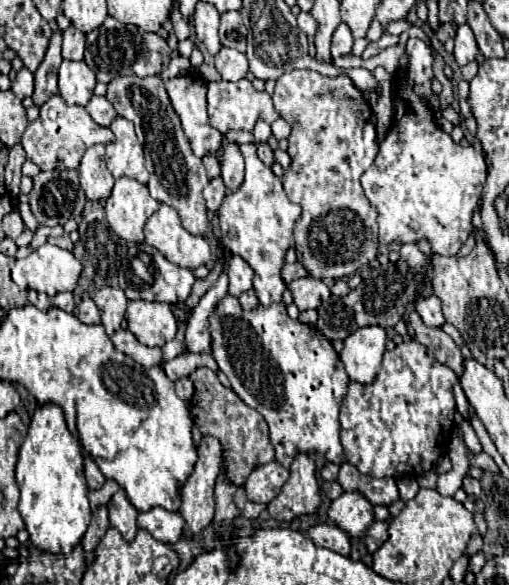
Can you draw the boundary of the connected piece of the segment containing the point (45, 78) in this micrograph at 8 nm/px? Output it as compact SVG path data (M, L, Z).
M53 32L45 60L35 72L35 92L31 96L35 106L45 104L53 94L57 94L57 68L61 60L63 60L61 58L61 32Z

